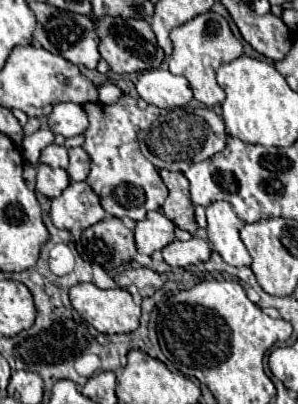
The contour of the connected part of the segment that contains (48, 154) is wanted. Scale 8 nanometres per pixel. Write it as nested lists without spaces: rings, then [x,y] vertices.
[[[47,145],[43,151],[41,151],[41,157],[39,157],[39,163],[45,163],[45,165],[53,165],[53,167],[63,167],[67,169],[69,165],[69,157],[67,157],[67,149],[63,145]]]

